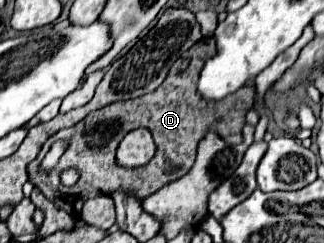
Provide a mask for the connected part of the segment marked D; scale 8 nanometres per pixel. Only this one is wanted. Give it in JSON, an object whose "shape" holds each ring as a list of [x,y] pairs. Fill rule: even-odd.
{"shape":[[[213,37],[201,39],[181,57],[181,61],[171,65],[167,79],[153,93],[149,93],[145,97],[137,97],[137,99],[117,101],[113,105],[97,109],[91,115],[87,115],[83,121],[79,121],[77,125],[73,125],[69,129],[61,129],[57,135],[49,137],[49,141],[43,145],[43,151],[39,153],[39,157],[27,165],[29,181],[51,201],[61,199],[67,203],[75,203],[77,199],[89,199],[95,195],[111,195],[115,191],[125,191],[137,199],[143,199],[149,193],[155,193],[159,187],[167,185],[169,181],[183,177],[187,173],[187,169],[193,165],[193,159],[197,153],[197,143],[207,133],[209,123],[220,120],[218,126],[215,126],[215,130],[223,138],[241,133],[241,129],[245,125],[245,113],[253,107],[253,101],[255,101],[255,83],[253,81],[247,81],[237,93],[225,97],[223,101],[205,101],[195,93],[199,71],[201,71],[203,63],[215,55],[215,51],[217,49],[215,49]],[[183,59],[189,59],[189,67],[185,71],[179,71],[179,65],[183,63]],[[137,127],[149,127],[149,131],[153,133],[155,145],[157,145],[157,153],[143,167],[135,167],[135,169],[119,167],[115,163],[115,149],[121,143],[121,139],[131,129],[137,129]],[[55,141],[67,141],[69,147],[65,149],[57,167],[51,169],[49,173],[45,173],[39,169],[39,163]],[[63,169],[79,171],[79,181],[76,185],[69,188],[61,183],[59,175]]]}

